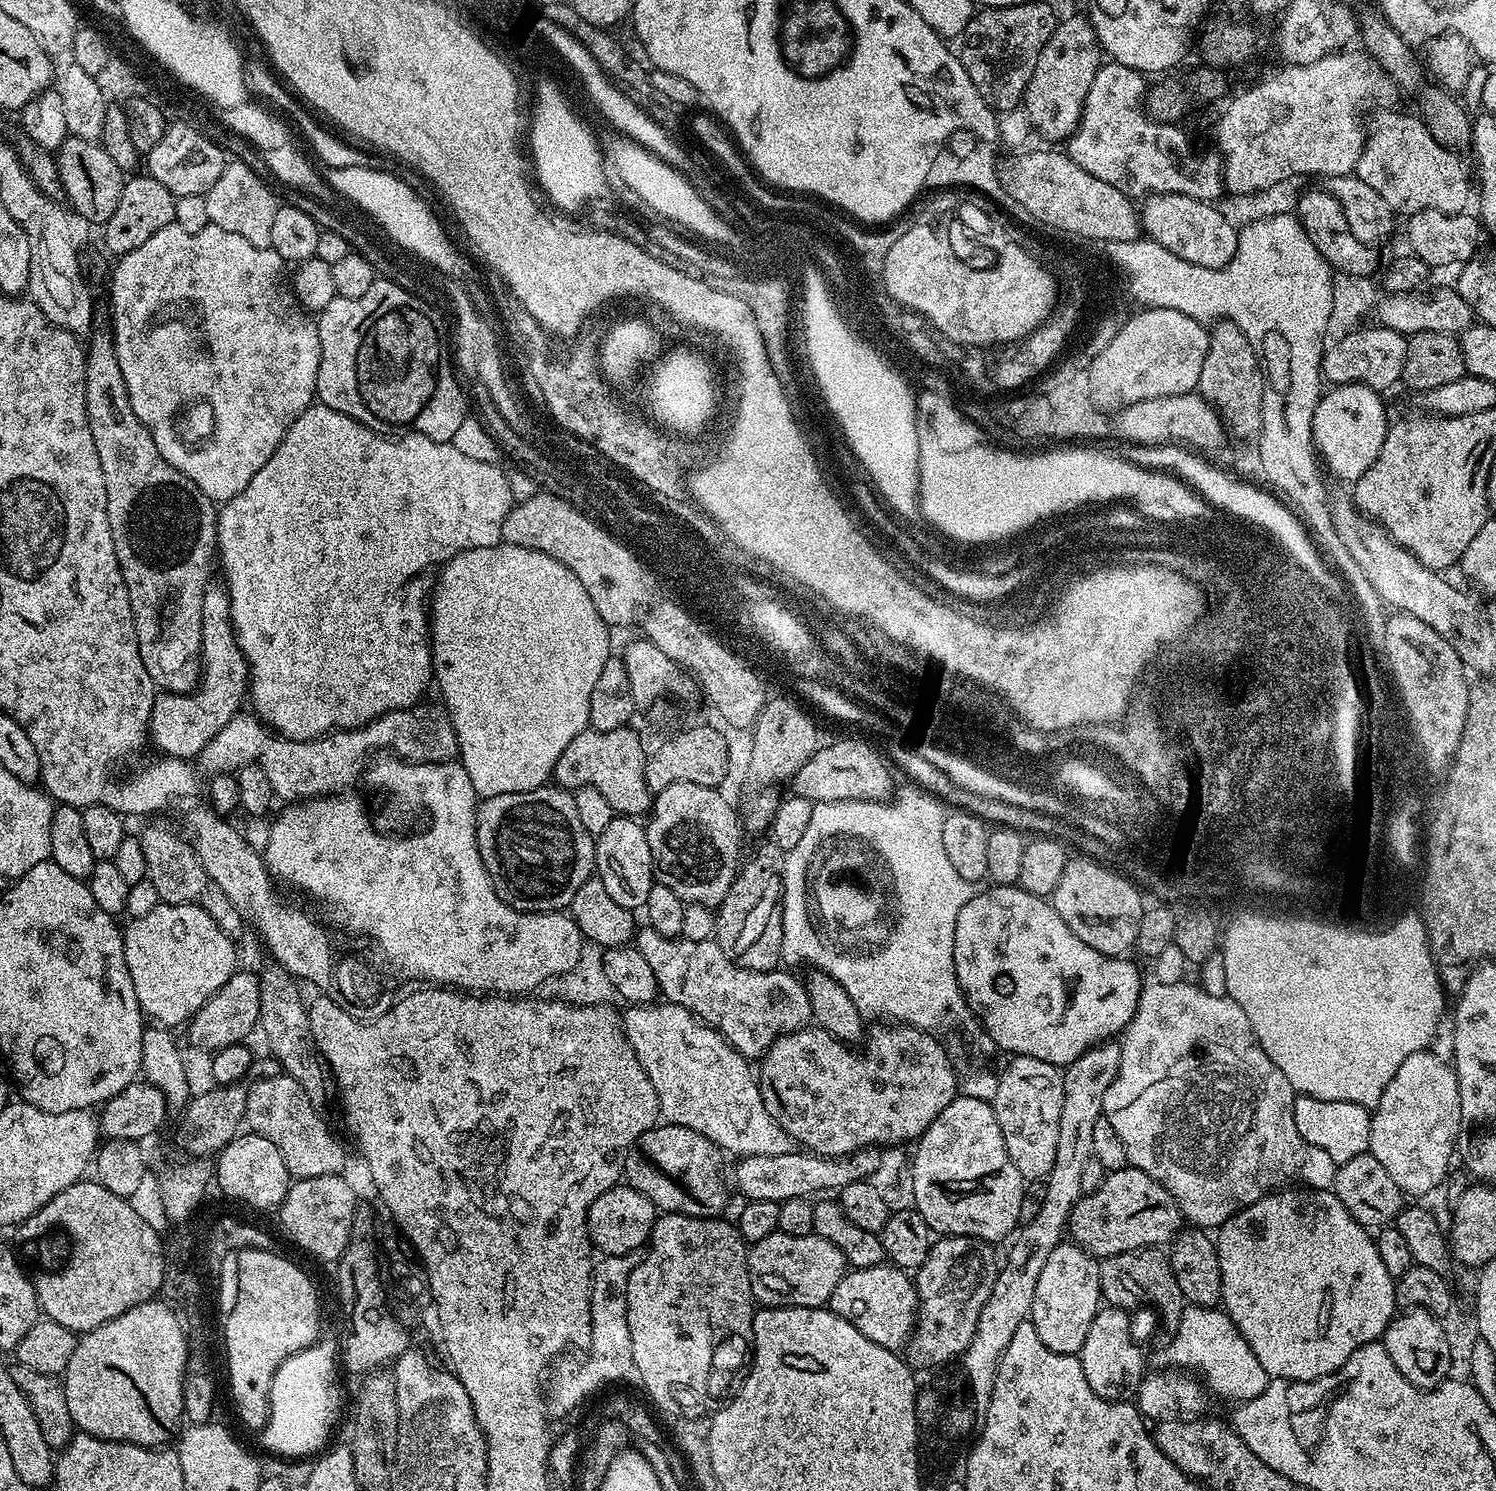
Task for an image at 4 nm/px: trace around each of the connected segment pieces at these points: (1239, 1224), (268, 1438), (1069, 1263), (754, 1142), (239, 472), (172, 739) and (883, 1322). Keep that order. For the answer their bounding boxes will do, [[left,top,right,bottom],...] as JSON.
[[1215,1186,1397,1380],[260,1334,339,1460],[1031,1242,1101,1356],[622,1002,798,1158],[110,222,320,502],[148,586,250,761],[826,1262,918,1350]]

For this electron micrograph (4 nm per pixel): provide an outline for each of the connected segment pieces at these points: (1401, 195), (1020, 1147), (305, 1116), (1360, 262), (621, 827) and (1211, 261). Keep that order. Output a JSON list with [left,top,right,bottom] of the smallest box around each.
[[1354,112,1468,213],[990,1056,1064,1182],[243,1074,344,1180],[1294,188,1381,277],[595,815,654,910],[1140,192,1238,268]]

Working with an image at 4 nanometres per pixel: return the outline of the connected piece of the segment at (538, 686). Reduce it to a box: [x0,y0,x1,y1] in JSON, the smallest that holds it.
[430,542,610,797]

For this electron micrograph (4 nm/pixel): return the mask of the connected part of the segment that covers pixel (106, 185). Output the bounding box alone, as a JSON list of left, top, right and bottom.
[55,136,126,226]

